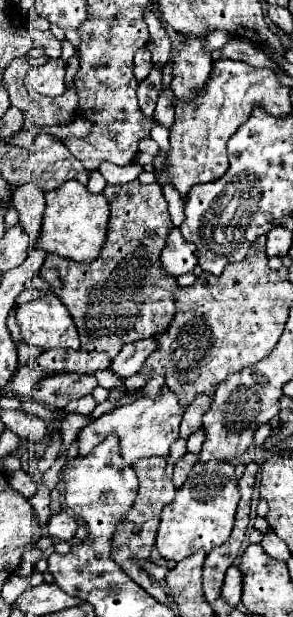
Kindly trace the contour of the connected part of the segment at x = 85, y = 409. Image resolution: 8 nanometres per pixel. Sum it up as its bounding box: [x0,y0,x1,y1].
[65,395,95,415]

